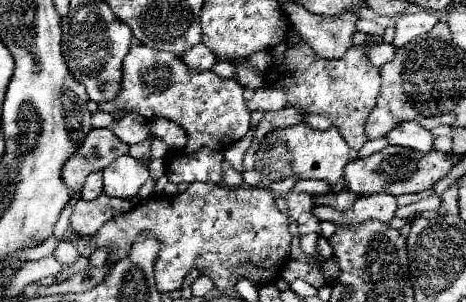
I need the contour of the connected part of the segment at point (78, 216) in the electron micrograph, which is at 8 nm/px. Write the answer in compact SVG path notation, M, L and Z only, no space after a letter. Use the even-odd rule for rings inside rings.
M101 193L93 201L79 199L73 207L71 227L81 235L91 235L91 233L97 233L97 229L105 221L121 213L127 213L129 209L131 209L131 203L127 199L113 199L113 197L107 197L105 193Z

